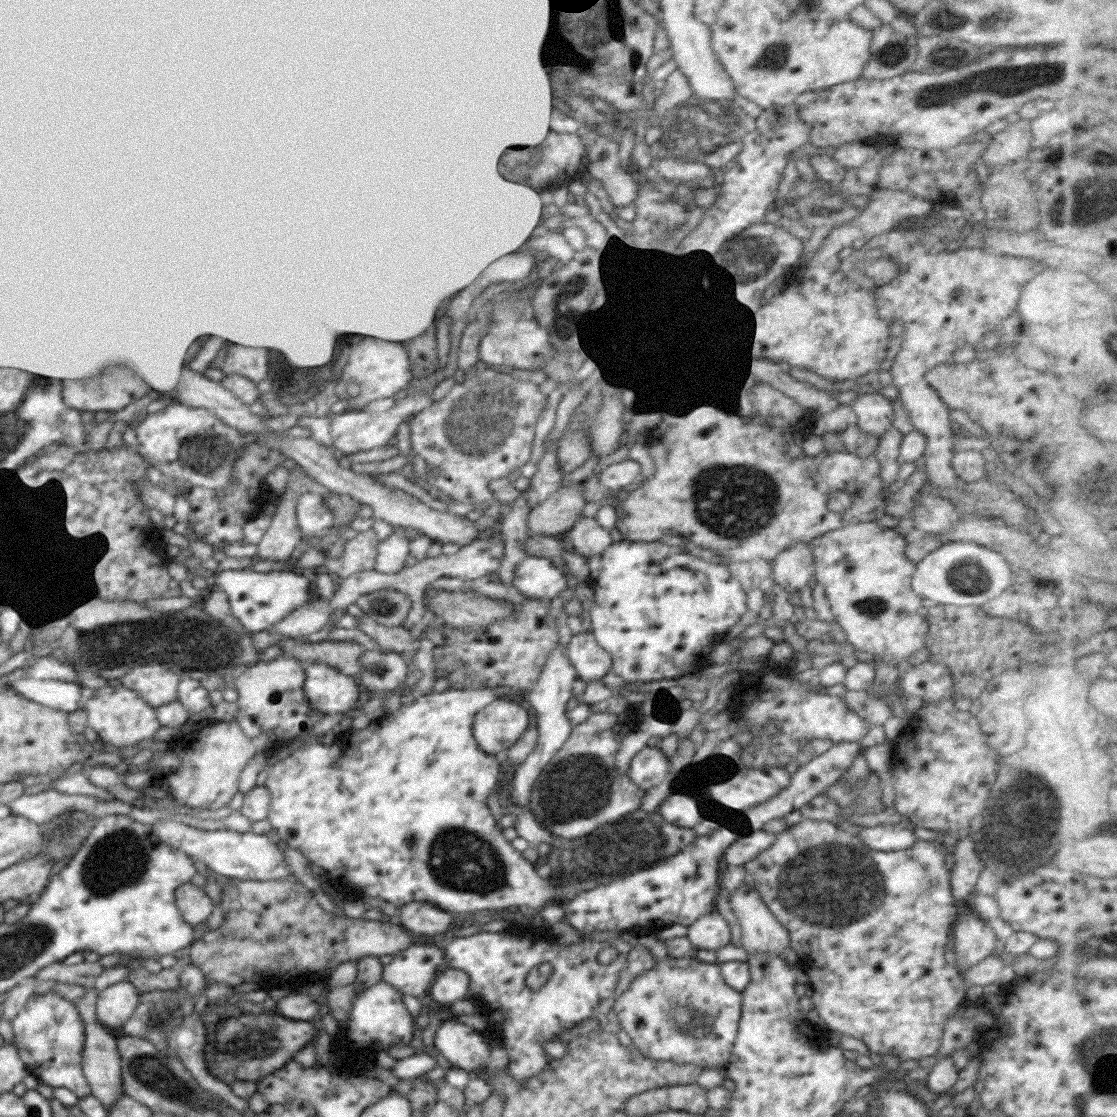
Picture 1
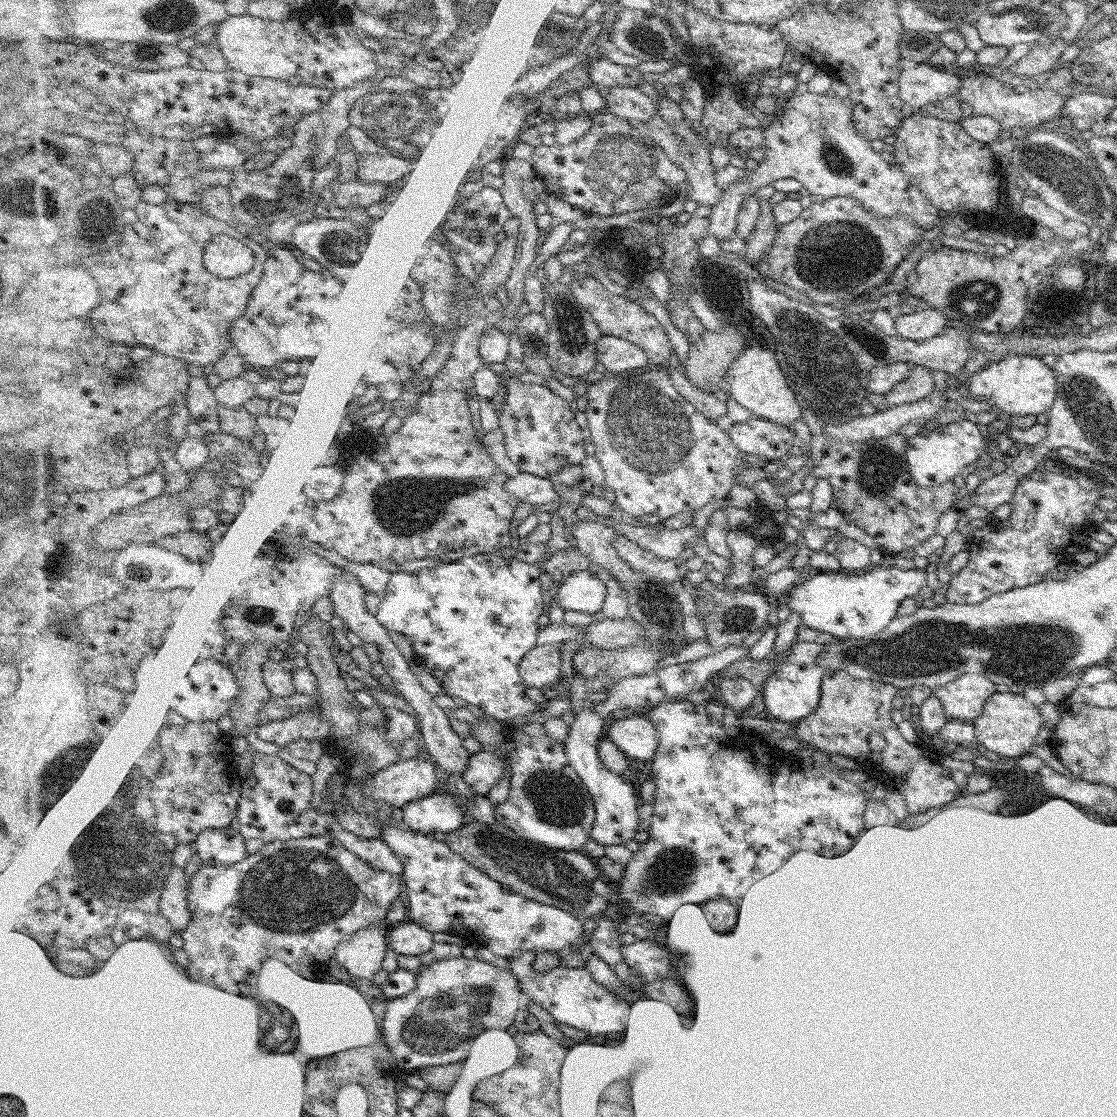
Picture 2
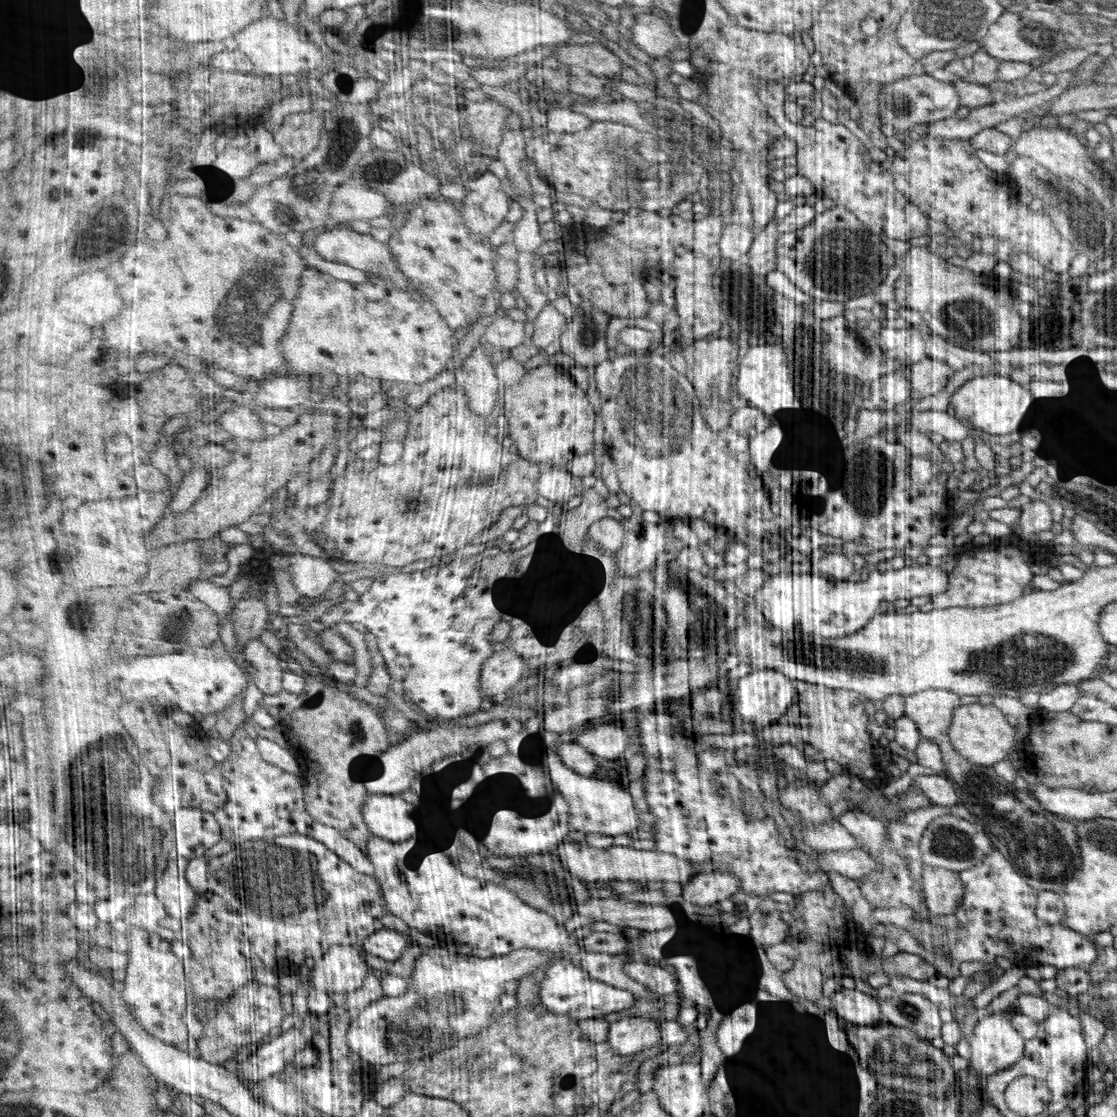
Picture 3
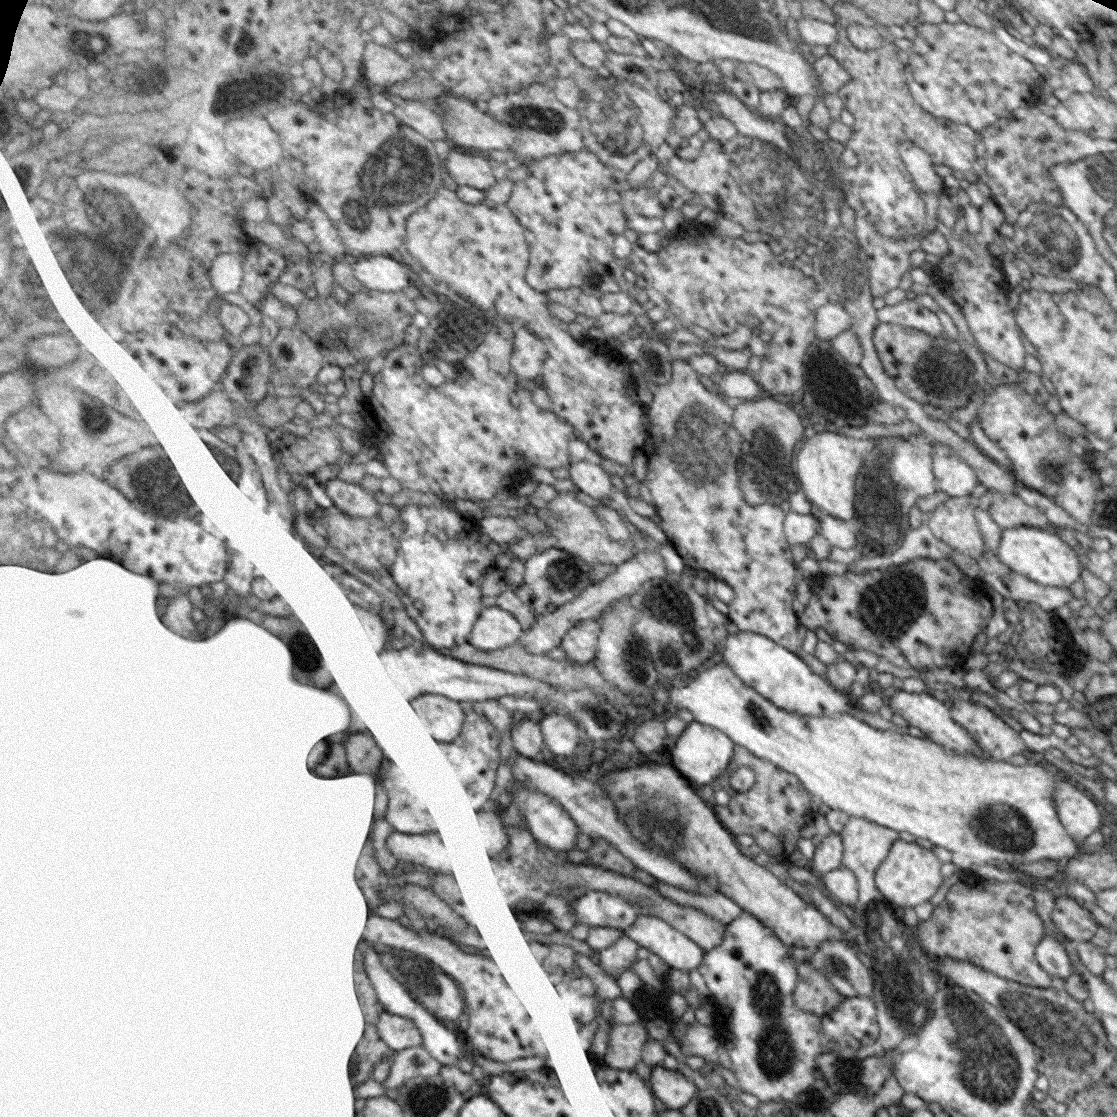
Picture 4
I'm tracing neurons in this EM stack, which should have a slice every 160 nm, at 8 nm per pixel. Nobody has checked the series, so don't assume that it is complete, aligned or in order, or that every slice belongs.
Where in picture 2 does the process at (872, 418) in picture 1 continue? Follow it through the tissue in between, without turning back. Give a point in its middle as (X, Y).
(236, 393)

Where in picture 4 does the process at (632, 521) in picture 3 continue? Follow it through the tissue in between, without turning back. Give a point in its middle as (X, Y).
(551, 633)

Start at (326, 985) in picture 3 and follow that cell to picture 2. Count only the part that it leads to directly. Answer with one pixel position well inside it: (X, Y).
(363, 955)

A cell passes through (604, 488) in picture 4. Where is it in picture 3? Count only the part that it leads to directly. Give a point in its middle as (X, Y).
(558, 484)

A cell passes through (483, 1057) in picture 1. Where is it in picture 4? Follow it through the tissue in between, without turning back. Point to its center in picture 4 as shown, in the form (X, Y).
(400, 1035)

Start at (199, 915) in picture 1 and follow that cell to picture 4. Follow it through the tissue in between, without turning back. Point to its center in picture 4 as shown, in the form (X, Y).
(814, 994)

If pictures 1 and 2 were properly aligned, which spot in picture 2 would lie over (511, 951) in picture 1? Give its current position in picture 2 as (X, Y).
(620, 960)

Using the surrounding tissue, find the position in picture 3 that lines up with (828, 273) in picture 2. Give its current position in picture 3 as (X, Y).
(833, 276)

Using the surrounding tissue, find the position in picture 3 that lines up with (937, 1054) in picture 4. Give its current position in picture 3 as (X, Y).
(1091, 886)

